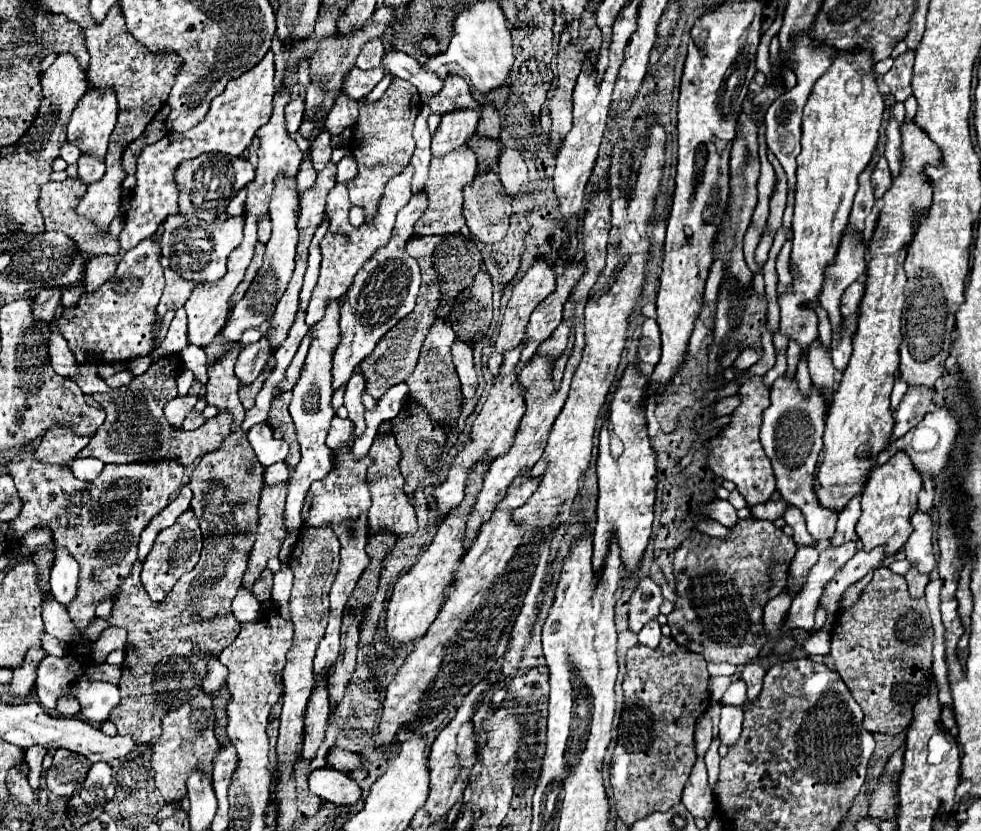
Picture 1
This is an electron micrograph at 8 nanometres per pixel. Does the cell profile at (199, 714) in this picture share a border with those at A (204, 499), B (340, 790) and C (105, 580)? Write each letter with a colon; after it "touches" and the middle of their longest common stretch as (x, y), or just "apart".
A: touches (172, 710)
B: apart
C: apart

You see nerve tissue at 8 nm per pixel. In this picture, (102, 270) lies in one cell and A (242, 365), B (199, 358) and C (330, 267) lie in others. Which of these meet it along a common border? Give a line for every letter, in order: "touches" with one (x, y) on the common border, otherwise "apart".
A: apart
B: apart
C: apart

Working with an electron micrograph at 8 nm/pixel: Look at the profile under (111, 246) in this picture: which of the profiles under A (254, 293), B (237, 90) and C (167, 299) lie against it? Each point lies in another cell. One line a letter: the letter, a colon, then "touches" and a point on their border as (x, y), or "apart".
A: apart
B: touches (119, 245)
C: apart

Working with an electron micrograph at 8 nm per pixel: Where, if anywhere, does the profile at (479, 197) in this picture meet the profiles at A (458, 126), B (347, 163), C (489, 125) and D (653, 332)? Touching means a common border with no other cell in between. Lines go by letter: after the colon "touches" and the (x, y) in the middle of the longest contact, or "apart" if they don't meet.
A: apart
B: apart
C: apart
D: apart

